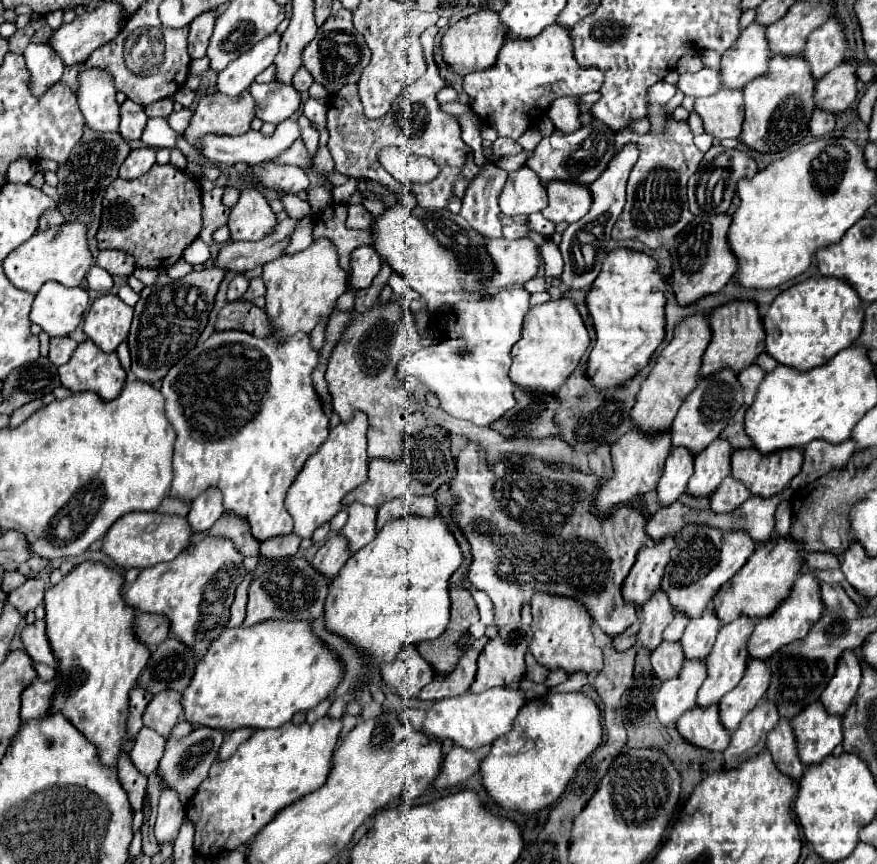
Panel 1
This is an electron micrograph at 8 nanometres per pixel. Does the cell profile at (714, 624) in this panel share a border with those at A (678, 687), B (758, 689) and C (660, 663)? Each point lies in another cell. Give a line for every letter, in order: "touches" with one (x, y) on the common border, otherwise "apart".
A: touches (694, 658)
B: apart
C: touches (682, 649)

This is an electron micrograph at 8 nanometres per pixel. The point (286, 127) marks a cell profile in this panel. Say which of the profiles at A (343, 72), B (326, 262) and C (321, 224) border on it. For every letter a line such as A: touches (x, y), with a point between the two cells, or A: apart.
A: apart
B: apart
C: apart

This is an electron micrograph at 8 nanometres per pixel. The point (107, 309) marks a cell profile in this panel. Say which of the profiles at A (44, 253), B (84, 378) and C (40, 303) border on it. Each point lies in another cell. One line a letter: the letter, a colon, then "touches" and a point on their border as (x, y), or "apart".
A: apart
B: touches (98, 346)
C: touches (83, 314)

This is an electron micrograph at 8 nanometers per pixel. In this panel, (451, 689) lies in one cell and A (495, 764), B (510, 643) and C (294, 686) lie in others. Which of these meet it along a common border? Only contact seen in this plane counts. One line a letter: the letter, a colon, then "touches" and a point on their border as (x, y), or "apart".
A: apart
B: touches (477, 664)
C: apart

